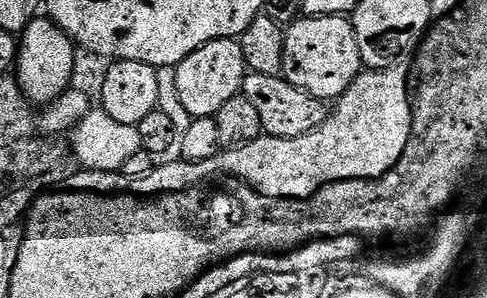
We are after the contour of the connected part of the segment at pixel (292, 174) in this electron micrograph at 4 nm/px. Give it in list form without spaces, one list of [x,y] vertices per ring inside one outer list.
[[[401,63],[392,65],[389,69],[373,69],[371,71],[361,72],[348,85],[348,88],[336,98],[331,106],[330,112],[325,117],[321,125],[317,125],[306,135],[298,135],[297,137],[269,137],[267,135],[259,135],[252,141],[244,144],[237,144],[235,147],[224,147],[212,158],[202,159],[201,161],[187,161],[176,159],[176,161],[168,161],[165,165],[149,168],[150,177],[136,180],[134,176],[125,174],[124,171],[113,172],[111,174],[106,171],[92,170],[81,168],[80,173],[73,172],[67,178],[69,190],[83,191],[85,194],[92,195],[97,191],[104,191],[108,185],[108,180],[112,180],[112,185],[117,194],[130,195],[136,189],[144,189],[144,192],[154,194],[154,191],[165,189],[176,189],[180,186],[187,185],[196,178],[207,176],[208,173],[216,172],[216,169],[228,169],[229,172],[240,173],[241,176],[256,184],[260,189],[264,189],[266,193],[290,194],[298,193],[298,173],[310,173],[306,179],[306,193],[314,185],[319,184],[324,177],[320,177],[322,173],[332,179],[336,175],[344,175],[344,163],[362,163],[362,178],[368,181],[371,177],[380,177],[386,171],[390,171],[398,163],[398,159],[402,159],[402,151],[406,147],[406,143],[412,134],[412,102],[410,100],[410,69],[407,64]]]

